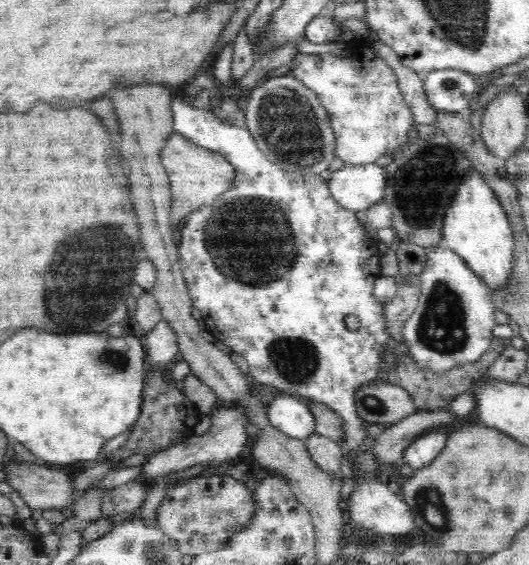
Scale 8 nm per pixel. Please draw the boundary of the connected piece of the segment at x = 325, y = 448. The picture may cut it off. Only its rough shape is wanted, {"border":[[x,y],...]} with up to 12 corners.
{"border":[[314,433],[305,442],[319,469],[342,482],[340,443]]}

